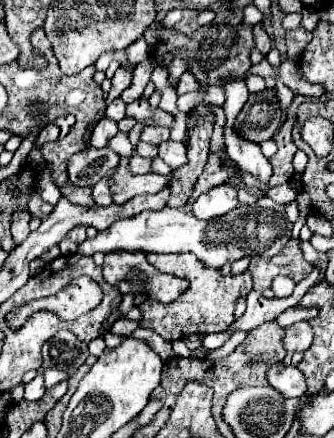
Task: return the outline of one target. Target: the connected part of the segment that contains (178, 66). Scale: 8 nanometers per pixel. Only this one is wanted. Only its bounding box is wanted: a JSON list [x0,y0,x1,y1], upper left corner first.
[168,58,188,82]

